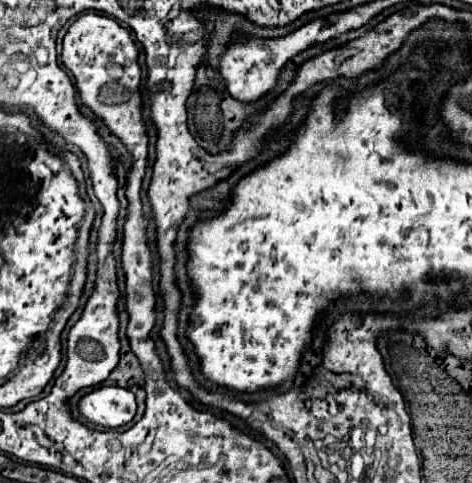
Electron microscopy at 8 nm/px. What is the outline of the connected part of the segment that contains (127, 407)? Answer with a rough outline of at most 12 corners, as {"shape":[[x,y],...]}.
{"shape":[[99,387],[79,401],[103,427],[123,427],[137,413],[135,395]]}

